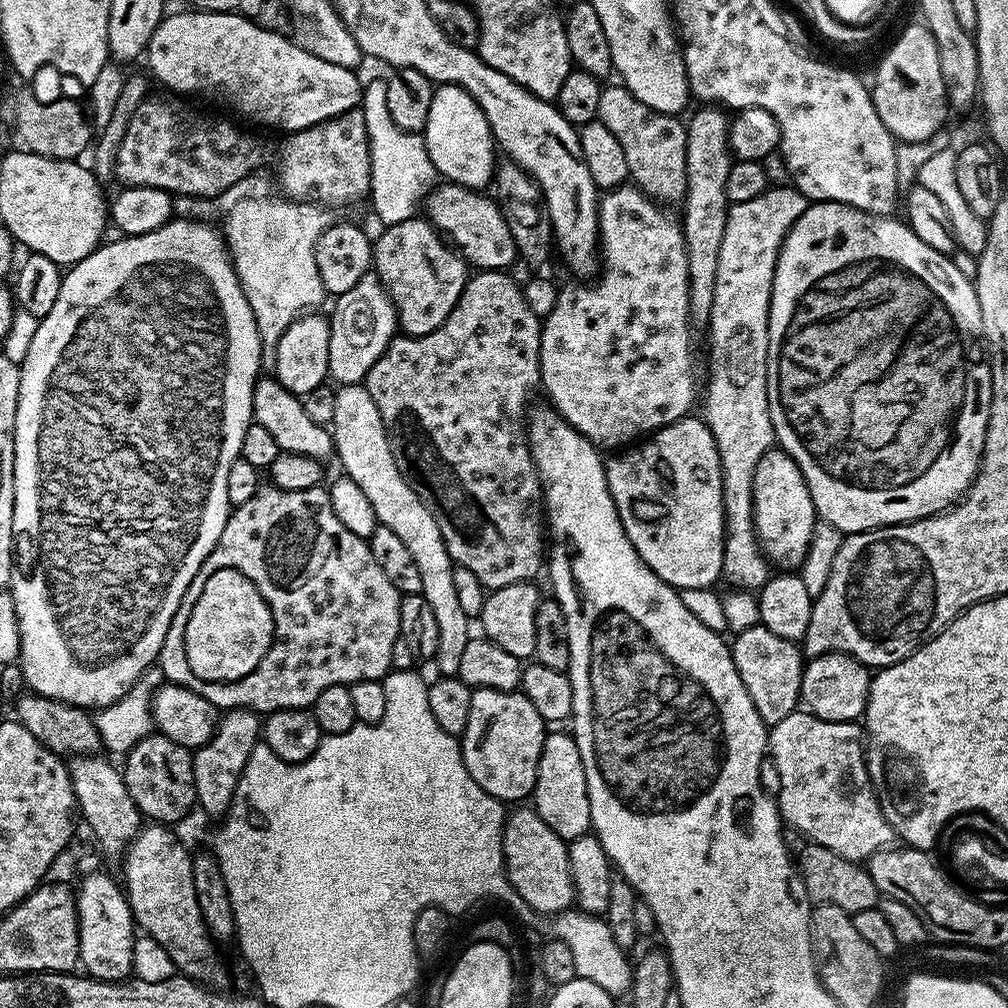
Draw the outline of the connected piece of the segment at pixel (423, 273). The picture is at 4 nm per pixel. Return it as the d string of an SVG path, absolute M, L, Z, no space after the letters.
M413 218L398 222L383 229L384 233L374 240L374 272L380 277L381 284L388 292L393 306L396 307L398 328L406 336L425 336L446 322L454 310L470 275L469 265L459 251L437 229L431 219Z

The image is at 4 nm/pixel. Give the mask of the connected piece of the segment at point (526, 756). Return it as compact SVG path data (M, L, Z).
M475 689L470 698L470 719L466 722L460 745L470 778L474 778L486 794L498 801L527 801L538 778L538 762L545 735L545 720L538 710L534 710L534 702L530 702L523 692Z

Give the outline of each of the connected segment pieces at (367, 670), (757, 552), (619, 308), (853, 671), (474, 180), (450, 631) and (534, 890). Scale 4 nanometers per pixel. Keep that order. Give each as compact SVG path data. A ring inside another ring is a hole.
M262 486L254 498L250 498L250 502L242 502L231 509L214 550L206 562L202 562L198 574L194 574L194 582L190 582L166 630L158 666L164 671L165 681L194 690L194 694L206 698L218 710L249 708L257 714L267 714L287 708L311 709L318 694L322 694L322 690L327 690L329 686L350 686L363 680L383 681L388 675L392 668L394 642L400 639L401 599L402 593L396 589L394 582L390 582L390 578L382 574L378 562L374 562L367 539L350 534L350 530L338 522L338 514L334 514L334 506L323 487L287 492L275 486ZM218 566L230 568L256 590L270 614L272 626L264 652L252 668L236 676L234 684L228 680L228 686L212 686L212 678L208 678L204 686L204 676L200 676L192 664L184 660L182 630L190 626L192 618L186 616L192 602L198 598L206 576L210 576L210 572Z
M769 186L764 189L758 198L750 198L750 202L732 204L726 218L725 234L722 236L722 244L719 247L717 278L714 282L714 300L710 327L712 326L712 378L708 384L708 401L704 404L703 415L714 442L718 446L720 465L722 466L722 502L724 503L724 553L722 554L722 570L720 571L723 583L732 585L736 590L759 590L764 587L770 575L770 561L764 555L760 539L756 536L756 523L754 522L754 474L758 470L758 462L763 456L773 451L776 444L774 426L770 422L770 406L768 405L768 307L772 297L772 283L774 282L774 270L776 259L780 253L780 247L784 245L784 235L794 226L794 222L808 209L809 201L803 194L791 186Z
M635 186L605 191L598 200L598 248L602 253L600 288L561 287L555 313L542 320L542 388L552 399L551 407L598 450L623 449L667 424L678 422L693 411L692 403L696 400L696 352L688 333L687 246L677 213L675 216L660 208L663 207L657 201Z
M827 652L813 656L804 665L800 699L803 707L818 718L830 722L856 722L863 717L868 701L869 669L855 655L846 652Z
M441 84L432 93L430 110L428 111L428 120L424 123L422 133L425 145L429 150L430 160L436 167L437 173L441 177L445 176L445 181L459 184L473 190L483 189L483 184L493 179L494 169L497 167L498 145L492 139L492 131L486 122L484 112L481 110L476 99L464 88L456 84Z
M346 384L336 388L330 431L334 456L335 459L340 459L340 464L344 467L341 468L343 475L358 482L362 494L370 498L370 506L374 506L377 521L383 527L394 530L394 534L402 538L402 546L410 550L414 566L418 566L418 575L422 578L420 595L426 598L426 602L430 602L430 610L434 610L434 618L438 621L435 667L440 667L440 676L455 676L458 658L462 658L466 642L470 638L470 617L462 611L458 594L454 591L454 565L446 550L446 542L442 542L442 530L438 530L438 522L434 522L434 514L426 510L418 494L414 494L406 478L402 478L390 450L382 414L378 414L378 406L374 406L374 398L370 398L368 389L363 384Z
M520 806L517 812L509 811L504 821L502 834L502 850L504 851L504 867L508 873L508 882L521 898L532 907L533 913L564 914L573 907L576 891L572 885L570 862L568 861L568 844L531 807Z

